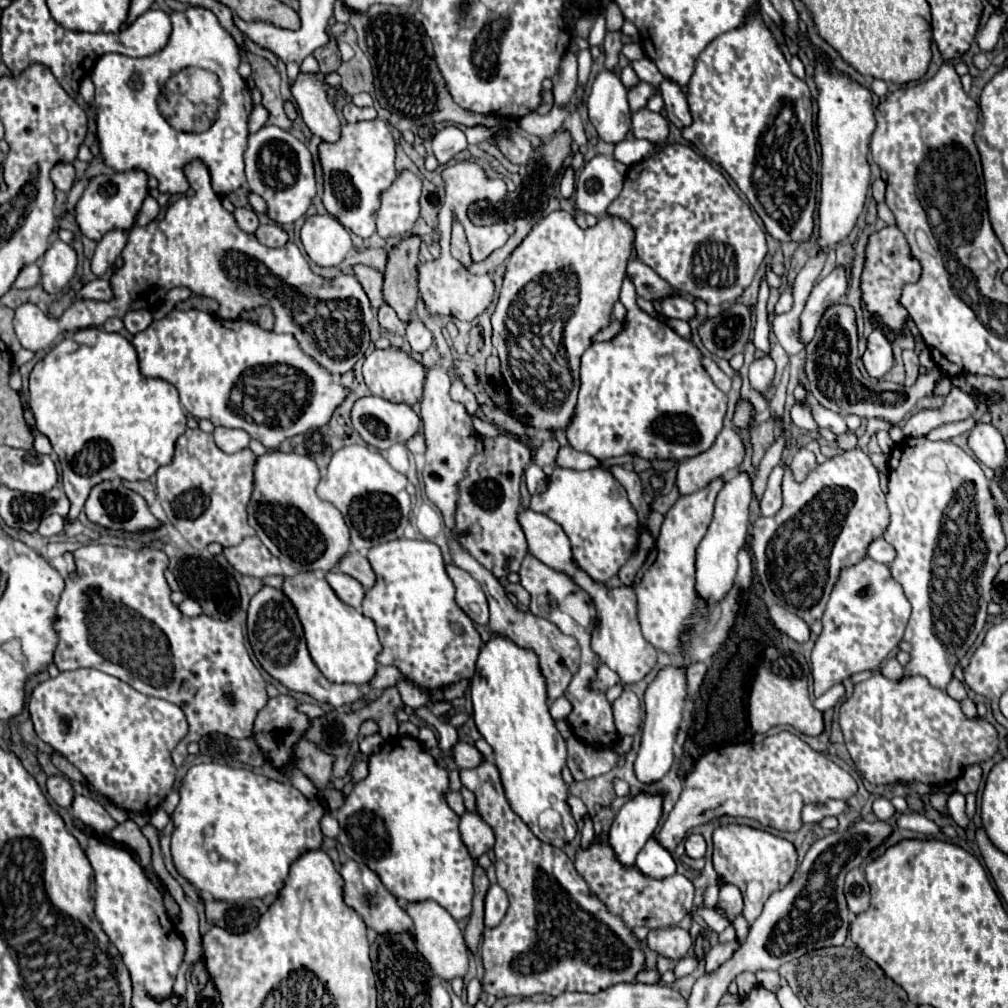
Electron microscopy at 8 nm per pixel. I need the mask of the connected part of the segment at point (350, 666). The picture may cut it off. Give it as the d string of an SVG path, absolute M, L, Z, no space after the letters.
M298 573L294 577L286 577L282 589L286 597L296 605L308 651L324 677L332 683L370 683L380 667L376 655L382 651L374 621L350 605L344 605L336 593L332 593L328 581L324 581L324 577L316 577L314 573Z

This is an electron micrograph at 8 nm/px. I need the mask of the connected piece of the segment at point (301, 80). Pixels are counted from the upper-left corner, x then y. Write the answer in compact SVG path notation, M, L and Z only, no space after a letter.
M300 73L296 85L292 85L290 89L308 129L322 141L336 143L340 139L340 119L326 97L324 73L318 75Z

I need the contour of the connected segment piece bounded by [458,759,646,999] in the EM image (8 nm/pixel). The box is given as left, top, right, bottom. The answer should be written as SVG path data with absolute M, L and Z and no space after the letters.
M484 759L474 769L458 769L460 781L464 787L474 791L476 807L496 835L496 877L498 885L508 893L510 907L502 923L494 929L484 931L482 941L482 959L484 959L484 977L482 991L494 997L532 997L536 993L560 995L564 991L580 991L580 993L598 993L618 983L636 983L636 975L646 969L646 955L642 951L642 943L634 935L626 923L610 913L606 905L590 891L584 877L576 871L570 857L552 853L552 845L544 845L540 841L528 841L528 837L536 837L520 817L512 811L504 797L502 781L498 769L492 761Z

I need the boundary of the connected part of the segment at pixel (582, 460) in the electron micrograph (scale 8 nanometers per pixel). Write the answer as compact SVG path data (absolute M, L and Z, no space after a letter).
M562 447L558 457L556 457L558 467L568 467L568 469L592 469L598 467L598 459L594 459L590 453L580 453L572 447Z

